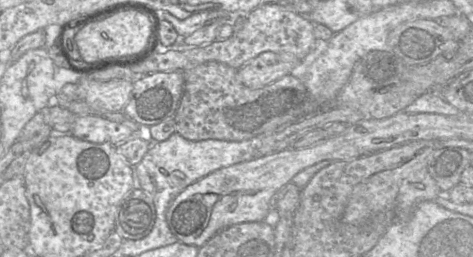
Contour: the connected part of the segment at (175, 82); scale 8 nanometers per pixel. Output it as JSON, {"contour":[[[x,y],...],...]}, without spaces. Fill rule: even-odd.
{"contour":[[[156,72],[133,82],[123,113],[139,126],[174,118],[184,89],[184,72]]]}

